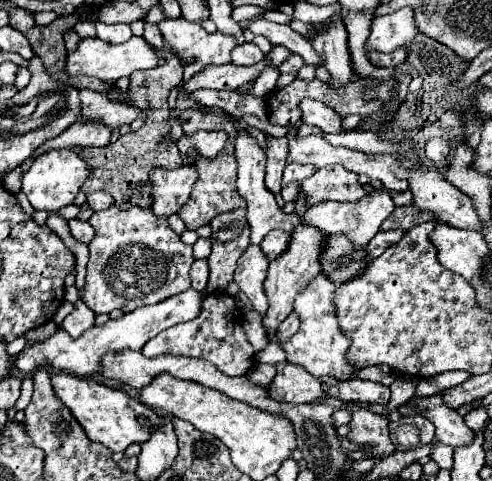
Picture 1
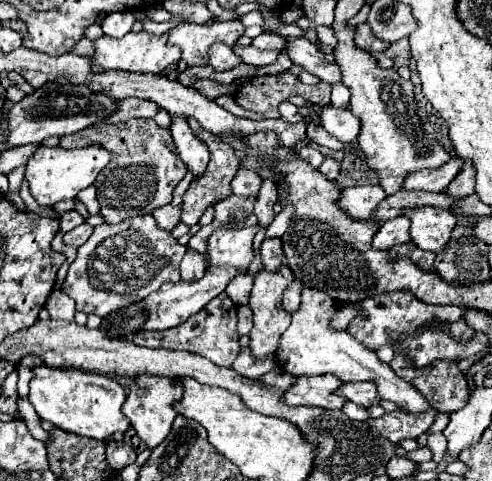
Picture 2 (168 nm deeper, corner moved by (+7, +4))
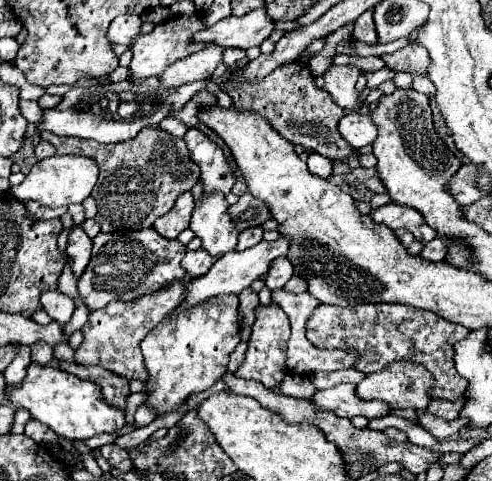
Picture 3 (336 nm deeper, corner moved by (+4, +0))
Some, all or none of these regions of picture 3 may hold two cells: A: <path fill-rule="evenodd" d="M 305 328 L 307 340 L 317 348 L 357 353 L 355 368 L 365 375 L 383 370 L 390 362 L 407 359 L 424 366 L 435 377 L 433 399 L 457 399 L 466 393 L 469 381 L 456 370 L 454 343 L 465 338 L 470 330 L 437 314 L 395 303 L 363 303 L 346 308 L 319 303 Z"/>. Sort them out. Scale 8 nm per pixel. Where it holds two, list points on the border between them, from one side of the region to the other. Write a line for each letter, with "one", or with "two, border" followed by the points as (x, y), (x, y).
A: one

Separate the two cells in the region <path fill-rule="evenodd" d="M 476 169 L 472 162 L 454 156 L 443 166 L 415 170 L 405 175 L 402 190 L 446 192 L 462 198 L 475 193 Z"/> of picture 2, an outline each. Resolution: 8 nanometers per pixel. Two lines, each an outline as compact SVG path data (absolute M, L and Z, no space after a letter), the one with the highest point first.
M454 156L443 166L434 169L415 170L405 175L402 190L406 191L434 191L445 192L448 184L454 179L459 172L464 161Z
M464 161L461 165L460 170L454 176L454 179L448 184L445 192L450 197L462 198L469 194L475 193L476 186L476 169L472 162Z

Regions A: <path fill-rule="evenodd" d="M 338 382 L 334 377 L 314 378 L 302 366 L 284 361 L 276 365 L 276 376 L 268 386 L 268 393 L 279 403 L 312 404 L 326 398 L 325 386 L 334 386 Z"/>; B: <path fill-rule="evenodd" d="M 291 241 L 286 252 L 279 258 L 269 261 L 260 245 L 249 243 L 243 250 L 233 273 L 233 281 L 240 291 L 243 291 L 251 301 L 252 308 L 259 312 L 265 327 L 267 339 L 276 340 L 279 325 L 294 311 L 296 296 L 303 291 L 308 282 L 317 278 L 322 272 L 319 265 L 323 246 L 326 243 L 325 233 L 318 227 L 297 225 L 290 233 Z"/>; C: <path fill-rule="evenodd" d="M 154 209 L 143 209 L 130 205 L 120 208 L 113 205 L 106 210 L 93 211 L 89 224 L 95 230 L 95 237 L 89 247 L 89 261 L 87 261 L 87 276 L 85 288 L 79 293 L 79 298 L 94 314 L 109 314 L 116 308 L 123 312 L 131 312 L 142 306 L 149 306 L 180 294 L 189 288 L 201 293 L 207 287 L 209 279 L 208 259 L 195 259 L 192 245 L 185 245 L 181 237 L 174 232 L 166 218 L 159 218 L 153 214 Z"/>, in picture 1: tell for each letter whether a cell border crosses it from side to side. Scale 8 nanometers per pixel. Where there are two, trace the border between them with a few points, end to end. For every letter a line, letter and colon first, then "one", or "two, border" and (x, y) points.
A: one
B: two, border (270, 261), (262, 281), (262, 290), (267, 302), (266, 312), (262, 317)
C: two, border (195, 259), (188, 270), (191, 287)

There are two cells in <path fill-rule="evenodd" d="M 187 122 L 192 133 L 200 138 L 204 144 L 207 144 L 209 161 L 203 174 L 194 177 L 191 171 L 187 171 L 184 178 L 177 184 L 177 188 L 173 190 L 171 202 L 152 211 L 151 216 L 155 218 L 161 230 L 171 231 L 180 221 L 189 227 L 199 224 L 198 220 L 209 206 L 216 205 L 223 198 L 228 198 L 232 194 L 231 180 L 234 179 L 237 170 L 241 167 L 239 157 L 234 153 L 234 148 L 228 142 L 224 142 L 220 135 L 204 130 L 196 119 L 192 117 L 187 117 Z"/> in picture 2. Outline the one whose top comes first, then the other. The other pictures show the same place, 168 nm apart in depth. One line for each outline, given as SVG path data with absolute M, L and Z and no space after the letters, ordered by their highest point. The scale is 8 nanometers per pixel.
M187 117L187 122L192 130L192 133L196 137L200 138L204 144L207 144L209 151L209 161L207 167L203 171L203 174L195 176L192 182L183 195L183 204L180 214L180 221L184 224L194 226L199 224L198 220L204 212L206 212L209 206L216 205L221 202L223 198L228 198L232 194L231 180L237 174L237 170L240 169L239 157L234 153L234 148L228 143L224 142L220 135L212 134L209 130L204 130L202 126L192 117Z
M187 171L184 178L177 184L177 188L173 190L171 202L152 211L151 216L155 218L161 230L171 231L180 222L183 195L188 190L192 179L194 179L194 174L191 171Z

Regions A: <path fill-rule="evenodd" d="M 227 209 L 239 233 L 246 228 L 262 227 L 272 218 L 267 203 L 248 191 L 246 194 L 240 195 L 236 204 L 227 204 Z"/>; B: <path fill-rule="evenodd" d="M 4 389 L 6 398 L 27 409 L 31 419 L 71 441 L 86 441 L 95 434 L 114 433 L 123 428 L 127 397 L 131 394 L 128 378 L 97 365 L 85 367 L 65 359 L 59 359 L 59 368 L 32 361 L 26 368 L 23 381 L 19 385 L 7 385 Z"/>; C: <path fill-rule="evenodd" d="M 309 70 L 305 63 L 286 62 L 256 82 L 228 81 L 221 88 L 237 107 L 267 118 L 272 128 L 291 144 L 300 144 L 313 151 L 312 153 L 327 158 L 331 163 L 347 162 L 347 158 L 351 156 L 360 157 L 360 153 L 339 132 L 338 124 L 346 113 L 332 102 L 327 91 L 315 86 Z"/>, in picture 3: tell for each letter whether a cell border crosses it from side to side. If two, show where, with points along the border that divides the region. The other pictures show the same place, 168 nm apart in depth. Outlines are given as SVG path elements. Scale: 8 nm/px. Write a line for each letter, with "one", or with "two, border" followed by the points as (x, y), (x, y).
A: one
B: two, border (59, 368), (93, 381), (100, 388), (102, 397), (123, 411)
C: one

